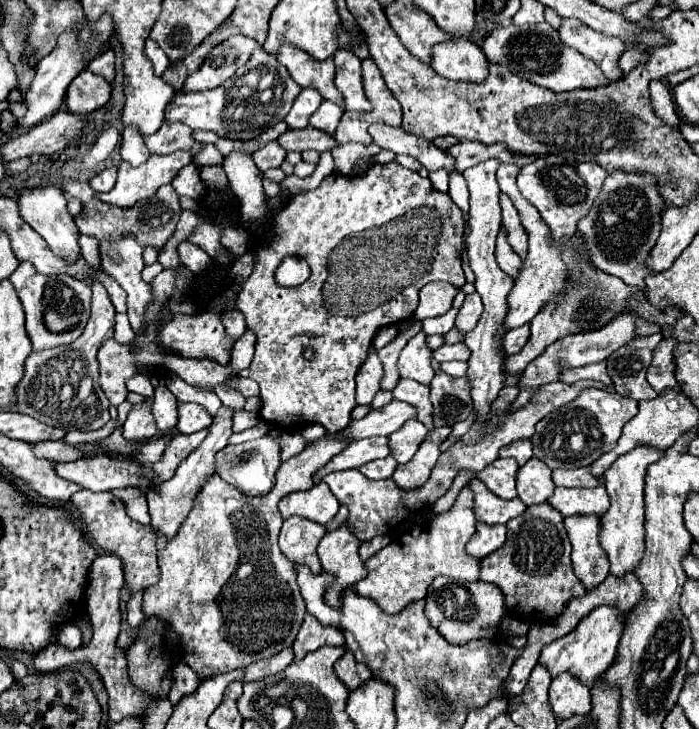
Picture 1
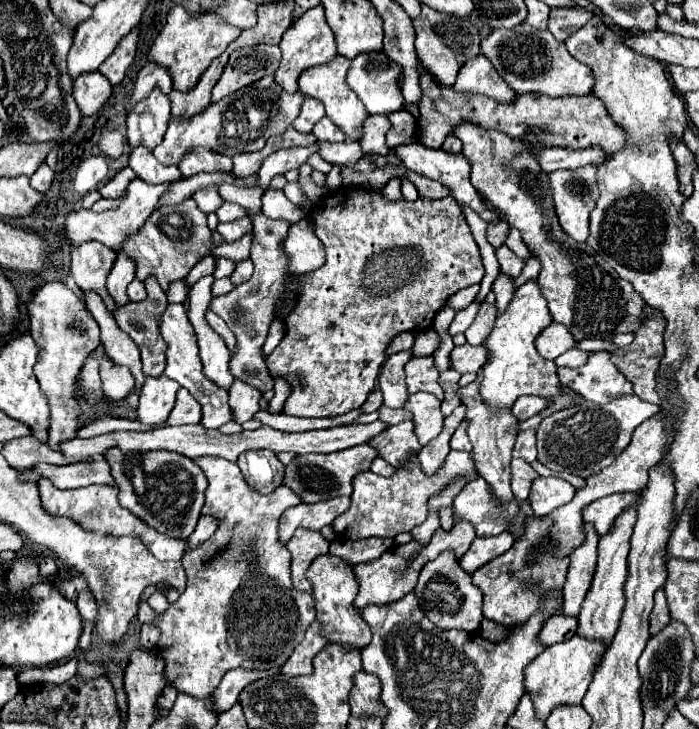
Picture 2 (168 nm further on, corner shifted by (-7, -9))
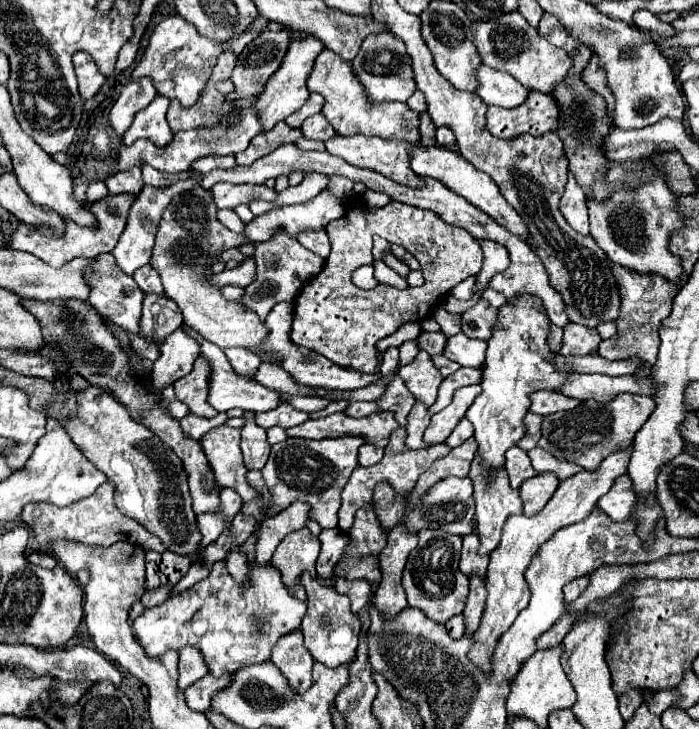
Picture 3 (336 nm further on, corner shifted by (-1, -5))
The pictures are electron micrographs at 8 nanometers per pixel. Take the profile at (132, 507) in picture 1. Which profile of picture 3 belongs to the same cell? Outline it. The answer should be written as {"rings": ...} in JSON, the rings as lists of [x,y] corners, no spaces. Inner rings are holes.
{"rings":[[[102,483],[98,491],[86,499],[80,499],[78,503],[70,503],[66,507],[50,505],[50,503],[28,503],[22,511],[22,521],[28,523],[38,539],[40,545],[48,545],[54,539],[68,539],[68,541],[78,541],[86,545],[112,545],[116,541],[128,541],[132,545],[138,545],[146,551],[156,551],[164,553],[166,547],[154,535],[150,535],[140,523],[134,523],[134,519],[122,515],[116,505],[114,505],[114,485],[112,483]]]}

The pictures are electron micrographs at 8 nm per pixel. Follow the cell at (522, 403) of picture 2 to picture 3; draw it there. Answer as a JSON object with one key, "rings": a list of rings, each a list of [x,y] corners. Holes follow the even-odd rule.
{"rings":[[[536,391],[534,395],[530,395],[530,413],[550,415],[556,411],[572,409],[578,403],[580,403],[578,399],[570,399],[562,393],[556,393],[556,391]]]}

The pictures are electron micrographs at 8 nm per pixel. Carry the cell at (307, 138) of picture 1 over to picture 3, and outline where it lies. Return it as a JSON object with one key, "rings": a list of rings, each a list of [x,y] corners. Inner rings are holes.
{"rings":[[[334,135],[324,145],[326,145],[326,151],[330,155],[338,155],[346,163],[350,163],[350,165],[378,171],[378,173],[386,175],[388,179],[392,179],[396,183],[404,183],[404,185],[410,185],[410,187],[422,187],[422,181],[410,169],[408,149],[412,147],[412,143],[406,143],[406,141],[386,141],[386,139],[380,139],[380,137],[370,137],[370,135],[352,135],[352,137]]]}

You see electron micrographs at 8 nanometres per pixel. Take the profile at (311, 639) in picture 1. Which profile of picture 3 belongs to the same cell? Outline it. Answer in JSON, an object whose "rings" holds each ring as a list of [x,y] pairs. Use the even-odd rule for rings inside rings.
{"rings":[[[300,629],[278,639],[272,651],[272,663],[282,671],[296,691],[306,691],[312,685],[314,659],[304,647]]]}

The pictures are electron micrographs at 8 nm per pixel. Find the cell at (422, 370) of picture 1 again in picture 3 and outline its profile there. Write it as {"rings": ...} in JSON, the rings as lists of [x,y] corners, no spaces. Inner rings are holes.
{"rings":[[[420,351],[412,363],[402,365],[398,369],[398,375],[402,381],[406,381],[410,393],[428,407],[436,401],[438,387],[444,381],[438,367],[432,363],[432,357],[426,351]]]}

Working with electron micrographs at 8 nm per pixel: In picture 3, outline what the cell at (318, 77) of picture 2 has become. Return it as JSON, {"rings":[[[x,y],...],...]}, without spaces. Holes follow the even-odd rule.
{"rings":[[[324,49],[316,57],[314,69],[312,69],[306,85],[310,91],[324,95],[326,103],[324,103],[322,113],[338,135],[364,133],[364,135],[378,135],[378,137],[390,139],[390,141],[410,141],[410,143],[420,141],[418,113],[412,111],[406,103],[368,103],[368,99],[362,95],[364,89],[362,89],[360,81],[352,73],[350,63],[344,61],[340,55],[336,55],[330,49]]]}

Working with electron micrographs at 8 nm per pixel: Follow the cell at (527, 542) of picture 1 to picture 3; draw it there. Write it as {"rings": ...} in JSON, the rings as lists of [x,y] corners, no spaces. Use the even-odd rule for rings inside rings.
{"rings":[[[470,575],[470,595],[468,595],[468,601],[464,607],[466,635],[480,625],[484,605],[486,605],[486,579],[480,575]]]}

